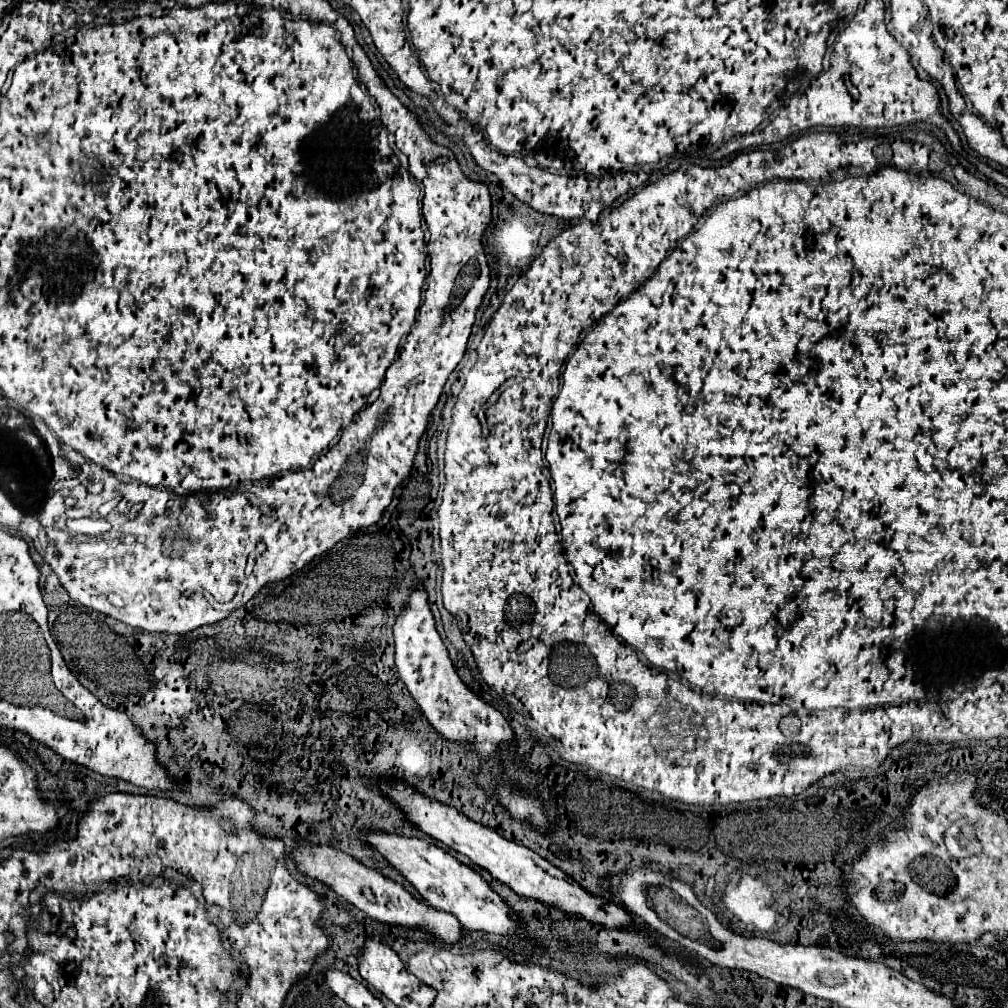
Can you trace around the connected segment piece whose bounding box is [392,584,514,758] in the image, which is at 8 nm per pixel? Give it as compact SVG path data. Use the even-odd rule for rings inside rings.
M422 584L412 586L398 620L392 624L394 644L396 644L396 666L406 688L422 708L430 724L446 740L470 740L482 758L488 758L494 750L512 744L512 728L506 718L480 700L456 674L448 650L434 626L434 616L428 606L428 594Z

